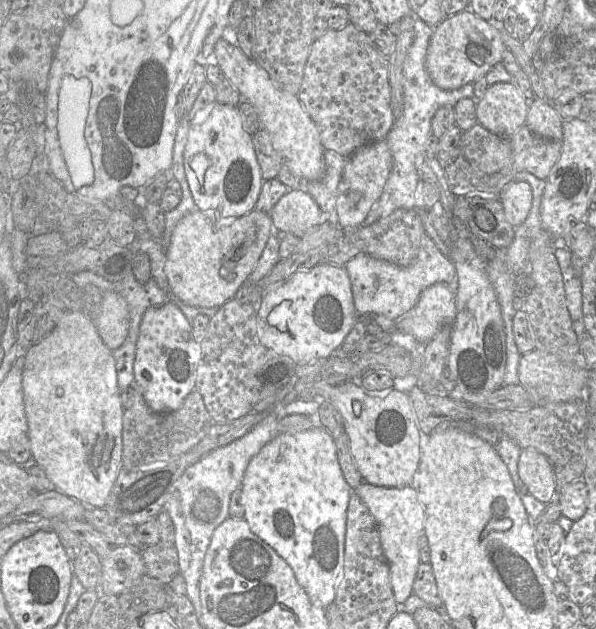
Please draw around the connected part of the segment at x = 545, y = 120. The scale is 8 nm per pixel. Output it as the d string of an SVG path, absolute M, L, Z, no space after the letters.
M548 100L529 101L526 125L536 135L552 141L560 142L563 137L564 119Z

